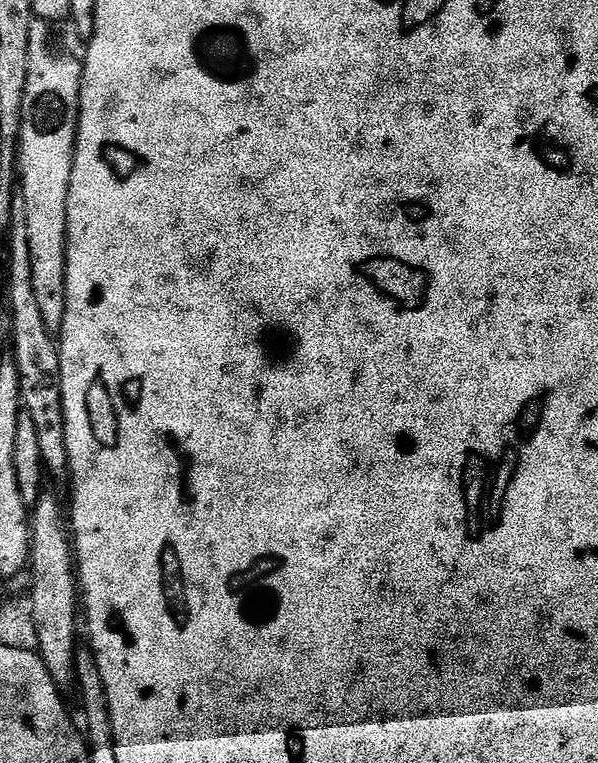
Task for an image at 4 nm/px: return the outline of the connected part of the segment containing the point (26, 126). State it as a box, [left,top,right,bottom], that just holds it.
[18,22,82,330]

